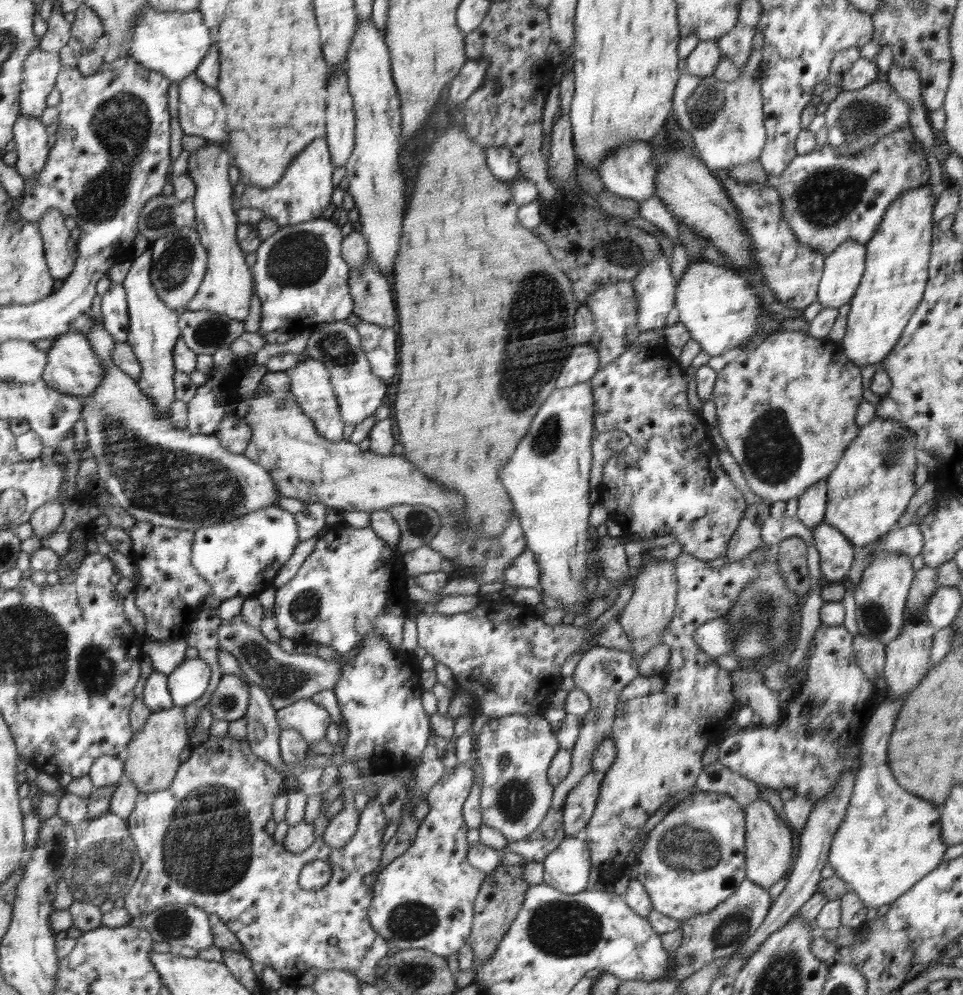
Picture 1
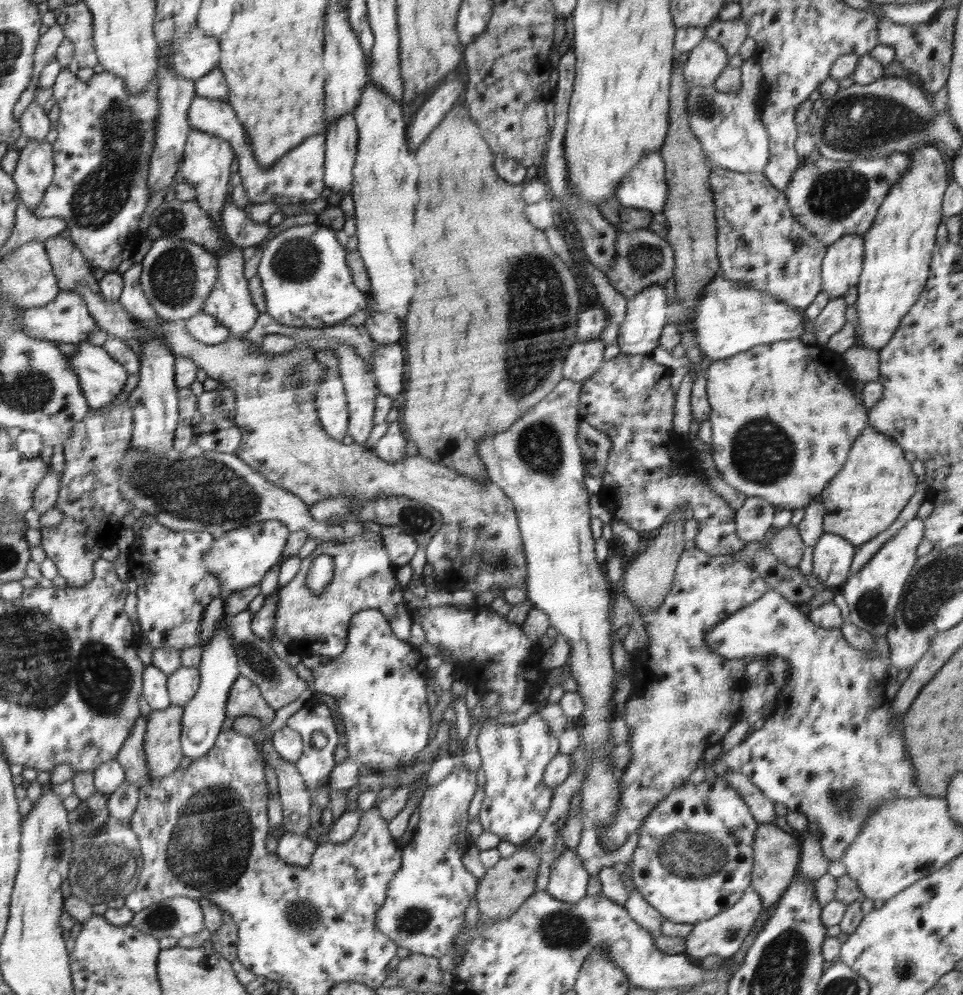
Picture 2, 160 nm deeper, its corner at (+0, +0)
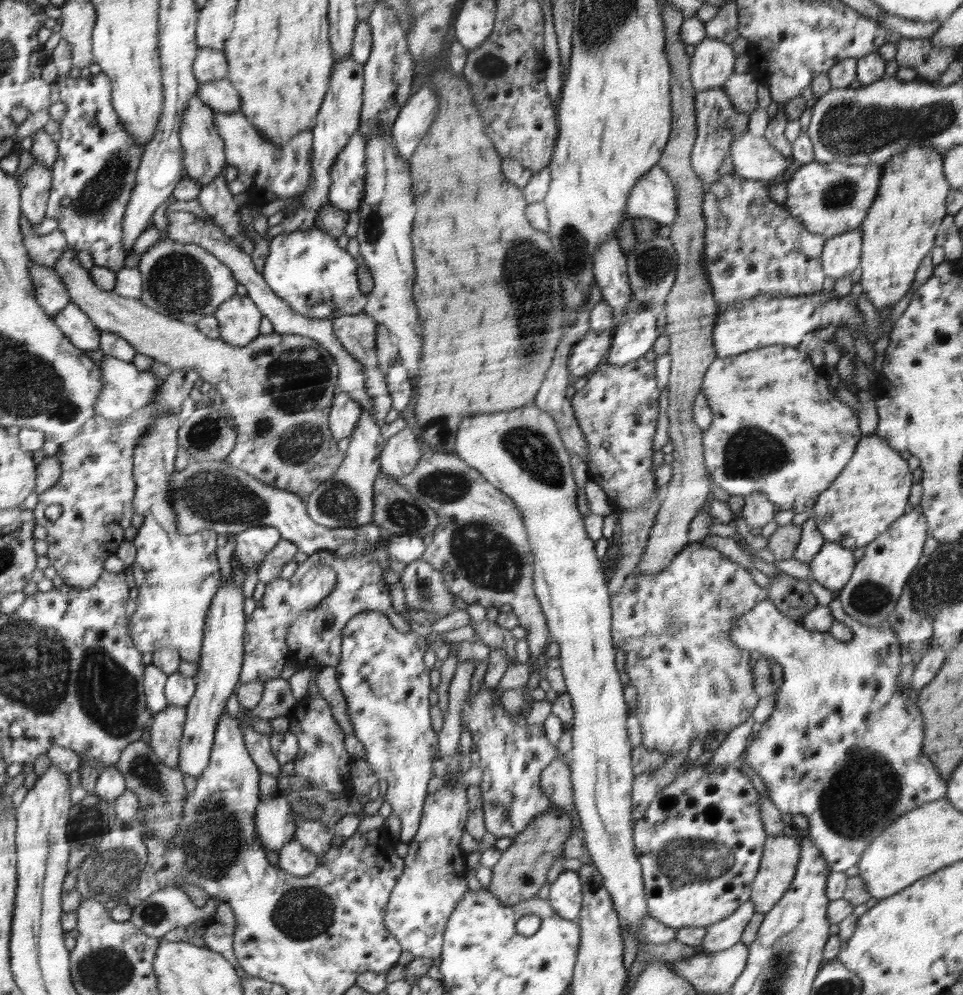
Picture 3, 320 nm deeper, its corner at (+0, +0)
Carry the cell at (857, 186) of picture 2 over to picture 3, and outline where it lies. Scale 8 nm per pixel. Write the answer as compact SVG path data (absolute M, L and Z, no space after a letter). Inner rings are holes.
M813 160L801 165L786 185L784 205L787 214L797 218L808 232L820 235L825 240L860 229L876 198L882 173L883 164L876 163L858 166L846 162L821 163Z

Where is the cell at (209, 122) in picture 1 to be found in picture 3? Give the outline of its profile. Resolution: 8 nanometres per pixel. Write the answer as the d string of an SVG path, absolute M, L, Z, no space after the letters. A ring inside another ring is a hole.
M216 111L215 126L219 127L219 133L225 139L227 161L237 168L237 178L247 188L247 193L253 199L253 203L263 207L272 200L300 196L305 191L311 177L313 153L311 131L298 132L286 144L277 145L262 137L261 132L248 122L240 111ZM279 152L282 157L280 161L276 161L276 155Z

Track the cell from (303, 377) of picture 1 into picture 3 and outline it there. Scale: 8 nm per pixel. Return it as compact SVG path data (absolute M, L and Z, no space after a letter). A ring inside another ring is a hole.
M342 388L335 393L334 404L330 412L330 431L337 440L348 438L358 424L363 408L352 400L350 394L342 391Z

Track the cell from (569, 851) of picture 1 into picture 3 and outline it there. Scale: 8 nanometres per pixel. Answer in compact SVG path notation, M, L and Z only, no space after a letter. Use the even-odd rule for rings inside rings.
M562 871L550 885L548 901L555 913L576 920L582 910L582 883L576 871Z

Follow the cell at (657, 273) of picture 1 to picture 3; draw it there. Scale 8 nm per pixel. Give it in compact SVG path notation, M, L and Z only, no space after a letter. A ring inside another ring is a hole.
M642 307L640 312L626 318L613 333L611 349L605 362L608 365L624 366L652 350L659 337L656 331L657 315Z

